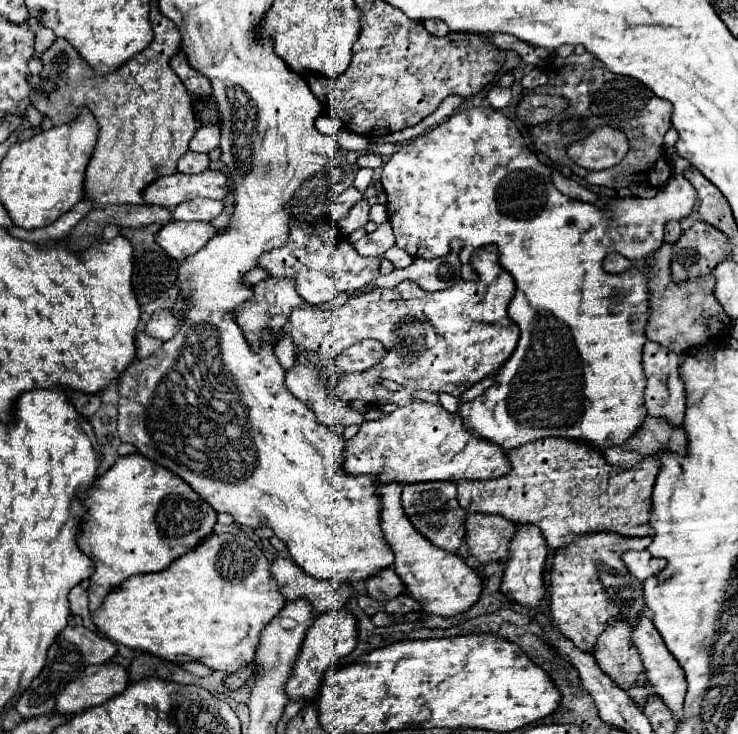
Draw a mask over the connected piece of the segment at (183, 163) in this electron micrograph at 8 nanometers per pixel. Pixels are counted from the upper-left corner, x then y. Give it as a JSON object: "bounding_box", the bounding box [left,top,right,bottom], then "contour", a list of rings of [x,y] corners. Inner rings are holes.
{"bounding_box":[178,151,208,173],"contour":[[[186,151],[180,161],[178,161],[178,171],[182,173],[200,173],[204,169],[208,169],[208,155],[206,153],[196,153],[196,151]]]}

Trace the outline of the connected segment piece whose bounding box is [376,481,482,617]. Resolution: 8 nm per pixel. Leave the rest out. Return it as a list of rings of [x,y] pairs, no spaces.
[[[376,481],[376,491],[380,499],[380,525],[384,529],[384,537],[388,539],[386,543],[394,553],[394,571],[402,579],[406,591],[416,601],[420,601],[426,613],[452,617],[470,609],[482,593],[480,575],[470,569],[458,555],[434,547],[430,541],[426,541],[424,535],[420,535],[420,531],[414,529],[408,517],[404,517],[404,509],[400,505],[402,487],[398,483]]]

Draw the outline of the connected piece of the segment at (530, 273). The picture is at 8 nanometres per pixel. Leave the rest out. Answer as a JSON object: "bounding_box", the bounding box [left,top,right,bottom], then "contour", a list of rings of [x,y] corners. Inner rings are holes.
{"bounding_box":[380,107,696,449],"contour":[[[470,107],[464,109],[456,115],[452,115],[446,123],[438,125],[436,129],[428,131],[426,135],[420,135],[418,139],[410,141],[410,145],[402,145],[392,157],[390,161],[382,167],[382,175],[380,175],[382,187],[388,195],[388,215],[390,215],[390,223],[396,235],[396,245],[400,249],[404,249],[408,255],[412,257],[424,257],[424,259],[434,259],[434,257],[444,257],[446,253],[450,253],[450,243],[454,239],[462,241],[462,249],[460,249],[460,261],[462,261],[462,279],[470,281],[474,279],[474,271],[472,271],[472,255],[476,249],[484,247],[484,245],[498,245],[498,257],[500,257],[500,265],[514,277],[516,281],[516,293],[508,305],[508,317],[520,327],[520,341],[518,347],[514,349],[512,357],[506,361],[506,365],[496,373],[496,381],[490,389],[486,389],[480,397],[476,397],[474,401],[462,403],[458,413],[464,419],[466,427],[470,431],[474,431],[476,435],[480,435],[482,439],[488,439],[496,445],[500,445],[502,449],[514,449],[520,447],[524,443],[542,439],[542,437],[566,437],[566,439],[578,439],[578,441],[586,441],[594,447],[608,447],[608,445],[620,445],[620,441],[626,441],[636,425],[640,425],[640,421],[644,421],[646,417],[646,409],[644,409],[644,401],[642,401],[642,393],[644,393],[644,373],[642,373],[642,347],[646,343],[644,337],[644,325],[648,321],[648,287],[646,287],[646,275],[644,271],[640,271],[640,263],[644,261],[646,255],[650,255],[652,251],[656,251],[662,245],[662,231],[664,225],[672,219],[684,219],[686,215],[690,215],[694,201],[696,201],[696,189],[690,185],[690,181],[684,179],[684,175],[672,175],[670,183],[666,183],[654,197],[644,199],[644,197],[622,197],[622,199],[612,199],[604,209],[600,209],[594,203],[584,203],[578,199],[570,199],[566,195],[562,195],[552,181],[548,179],[548,167],[536,157],[534,151],[530,151],[530,147],[526,145],[520,129],[516,127],[514,121],[510,121],[504,113],[488,109],[488,107]],[[612,253],[630,253],[630,261],[634,263],[634,267],[630,267],[626,273],[620,275],[612,275],[606,273],[602,269],[602,259]]]}

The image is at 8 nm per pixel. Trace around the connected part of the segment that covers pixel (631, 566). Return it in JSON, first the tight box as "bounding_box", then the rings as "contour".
{"bounding_box":[622,551,666,581],"contour":[[[628,551],[628,553],[624,553],[622,561],[628,567],[628,571],[640,581],[656,575],[666,565],[664,559],[652,557],[648,551]]]}

